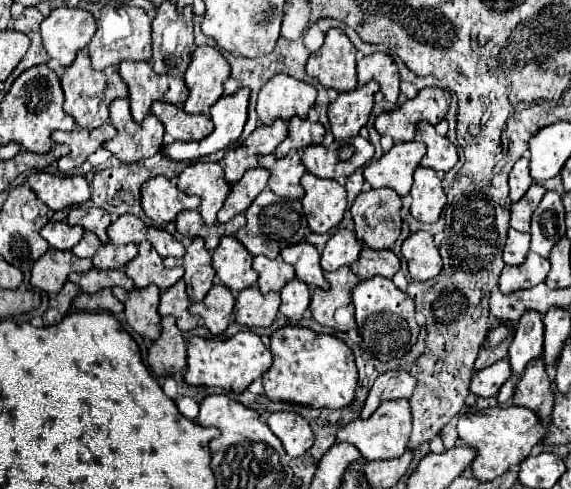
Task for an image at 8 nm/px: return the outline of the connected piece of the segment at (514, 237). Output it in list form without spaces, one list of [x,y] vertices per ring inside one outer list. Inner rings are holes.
[[[509,229],[507,243],[503,247],[503,261],[507,265],[521,265],[527,251],[529,251],[529,233],[519,233],[515,229]]]

